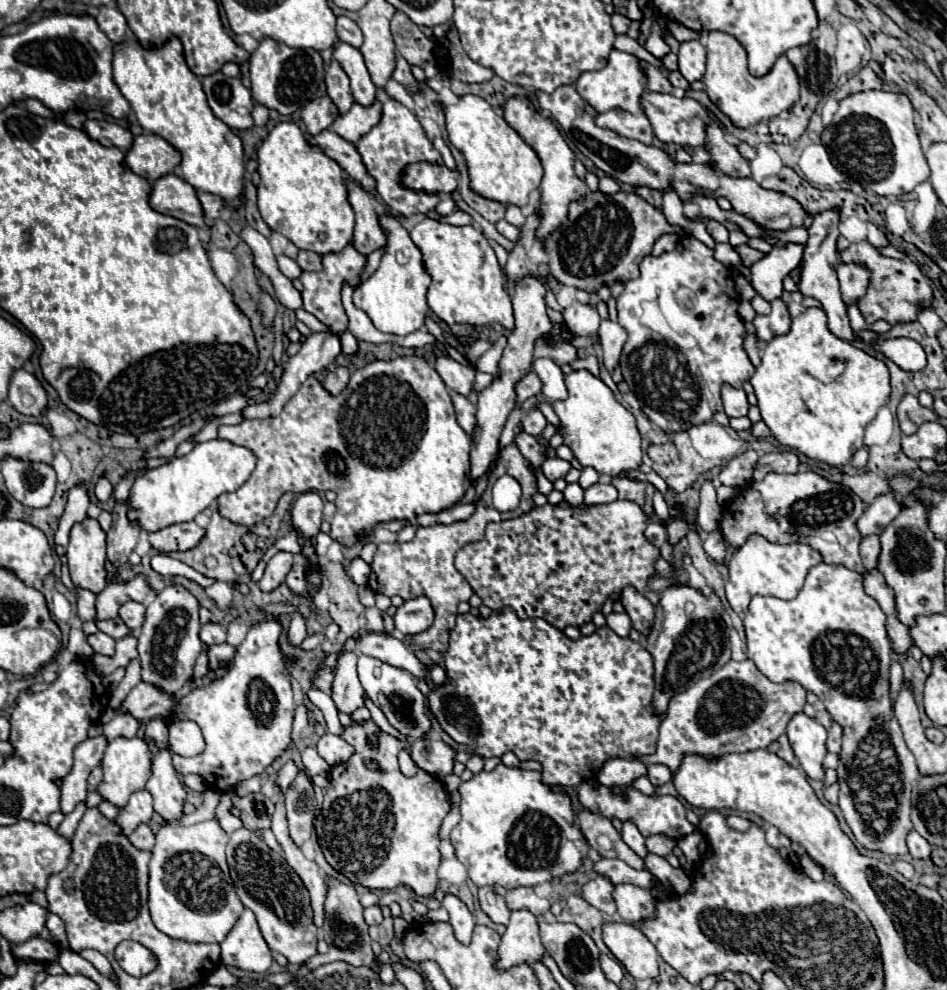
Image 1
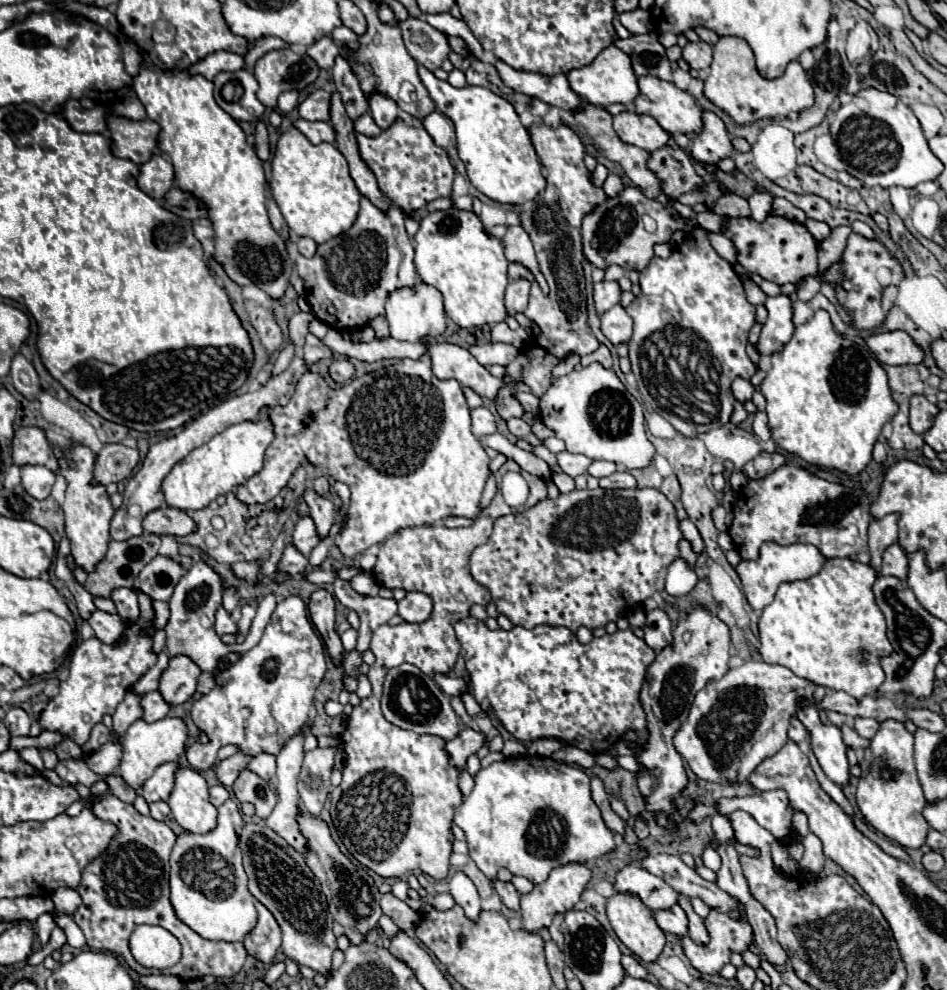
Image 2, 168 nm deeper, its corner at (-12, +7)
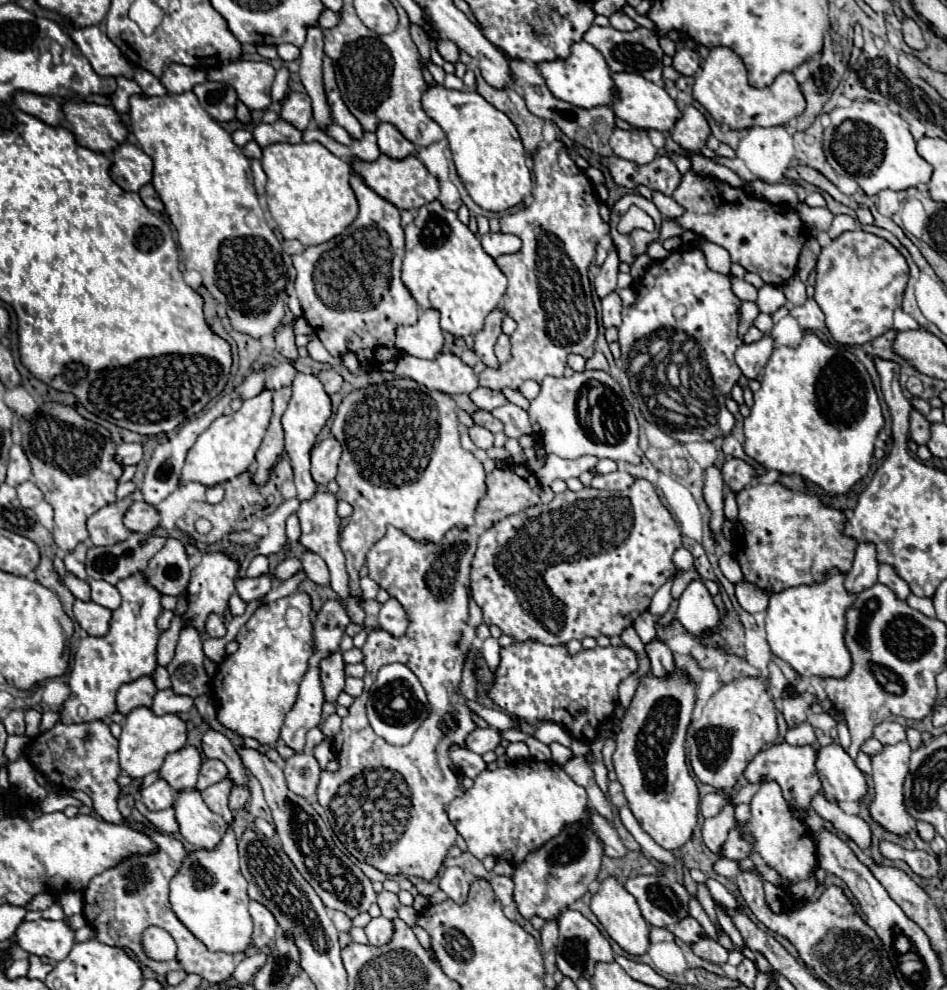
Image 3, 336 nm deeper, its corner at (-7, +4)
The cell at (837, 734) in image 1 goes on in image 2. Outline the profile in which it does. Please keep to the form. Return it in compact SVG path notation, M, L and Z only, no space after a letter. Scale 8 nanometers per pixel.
M852 718L850 726L862 738L872 738L878 732L878 722L874 718Z

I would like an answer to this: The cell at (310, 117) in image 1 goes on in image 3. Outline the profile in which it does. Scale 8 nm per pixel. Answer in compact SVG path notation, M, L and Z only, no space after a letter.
M287 93L287 97L283 99L283 107L281 107L281 119L291 123L293 127L297 127L299 131L307 129L309 123L313 121L313 111L311 111L311 99L305 93Z

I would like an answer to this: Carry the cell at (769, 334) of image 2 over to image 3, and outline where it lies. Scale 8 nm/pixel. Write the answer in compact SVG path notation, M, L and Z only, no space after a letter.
M763 337L761 341L755 343L743 343L735 351L735 363L741 369L743 377L755 379L761 373L761 369L767 365L771 351L773 351L773 339L769 337Z

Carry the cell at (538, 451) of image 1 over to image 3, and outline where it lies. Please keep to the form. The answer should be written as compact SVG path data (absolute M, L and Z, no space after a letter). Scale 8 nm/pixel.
M479 409L479 411L475 411L475 413L471 413L471 417L473 417L473 421L477 423L477 425L481 425L481 427L485 427L485 429L489 429L491 433L499 433L499 431L503 431L503 427L501 427L501 421L497 421L489 411L483 411L483 409Z

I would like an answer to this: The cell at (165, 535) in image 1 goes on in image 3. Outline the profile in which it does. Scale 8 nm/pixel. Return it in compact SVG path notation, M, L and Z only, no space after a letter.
M137 499L127 509L123 523L129 531L137 533L153 533L153 529L159 525L159 513L155 507L149 507L149 503Z

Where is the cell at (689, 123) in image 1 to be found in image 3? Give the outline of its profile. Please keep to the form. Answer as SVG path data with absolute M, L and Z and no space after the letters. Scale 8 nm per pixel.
M613 73L611 75L613 83L615 83L615 101L613 101L613 113L631 123L633 127L643 127L643 129L657 129L657 131L669 131L673 127L673 123L677 121L679 107L677 103L669 97L669 93L655 85L653 81L647 81L645 77L637 75L637 73Z

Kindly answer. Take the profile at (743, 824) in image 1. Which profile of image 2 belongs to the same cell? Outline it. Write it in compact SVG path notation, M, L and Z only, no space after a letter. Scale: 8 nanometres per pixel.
M762 792L756 796L746 798L720 798L714 802L716 812L730 812L730 810L746 810L760 826L770 830L776 840L786 840L792 830L792 812L788 808L786 792Z

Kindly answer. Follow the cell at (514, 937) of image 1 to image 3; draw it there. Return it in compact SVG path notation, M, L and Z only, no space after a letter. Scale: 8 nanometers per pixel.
M589 819L583 823L569 823L563 831L549 839L539 849L531 851L521 865L515 867L515 903L523 917L531 919L539 915L543 919L555 919L563 909L583 897L589 883L597 879L603 859L603 843L597 833L589 827Z

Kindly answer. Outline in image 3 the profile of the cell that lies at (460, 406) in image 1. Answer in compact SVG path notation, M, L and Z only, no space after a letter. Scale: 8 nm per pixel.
M473 425L473 427L469 429L469 437L471 437L471 441L473 441L479 449L483 449L483 451L487 451L487 449L493 447L493 433L491 433L491 431L485 431L483 427Z

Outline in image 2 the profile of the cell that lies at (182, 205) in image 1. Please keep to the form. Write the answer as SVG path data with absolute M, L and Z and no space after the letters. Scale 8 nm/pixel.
M154 154L144 166L140 166L138 186L152 196L154 200L162 202L164 196L174 186L174 166L160 154Z

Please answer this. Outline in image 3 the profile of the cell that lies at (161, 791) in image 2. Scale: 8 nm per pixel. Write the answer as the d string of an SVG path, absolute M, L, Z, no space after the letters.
M187 745L173 755L167 755L159 769L159 777L165 779L175 791L193 789L201 769L201 753L197 747Z

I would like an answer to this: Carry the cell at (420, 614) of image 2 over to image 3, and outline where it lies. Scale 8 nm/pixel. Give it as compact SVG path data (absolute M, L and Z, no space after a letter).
M389 599L385 605L381 605L381 611L377 615L377 627L391 633L393 637L401 637L407 631L407 619L405 609L397 599Z

